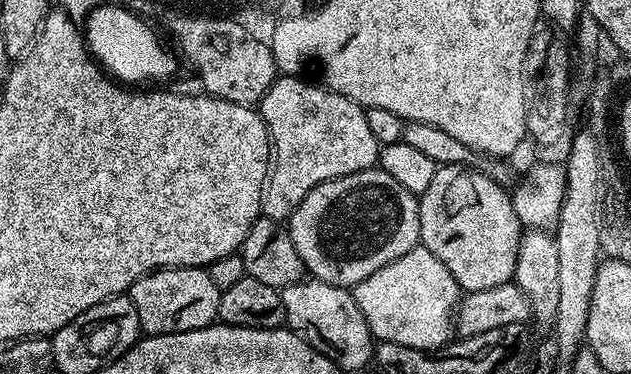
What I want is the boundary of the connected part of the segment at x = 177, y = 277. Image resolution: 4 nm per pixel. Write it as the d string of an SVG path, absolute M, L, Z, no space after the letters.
M173 266L142 275L132 285L130 297L138 312L141 331L145 335L173 334L213 325L218 318L220 291L207 269L198 266Z

